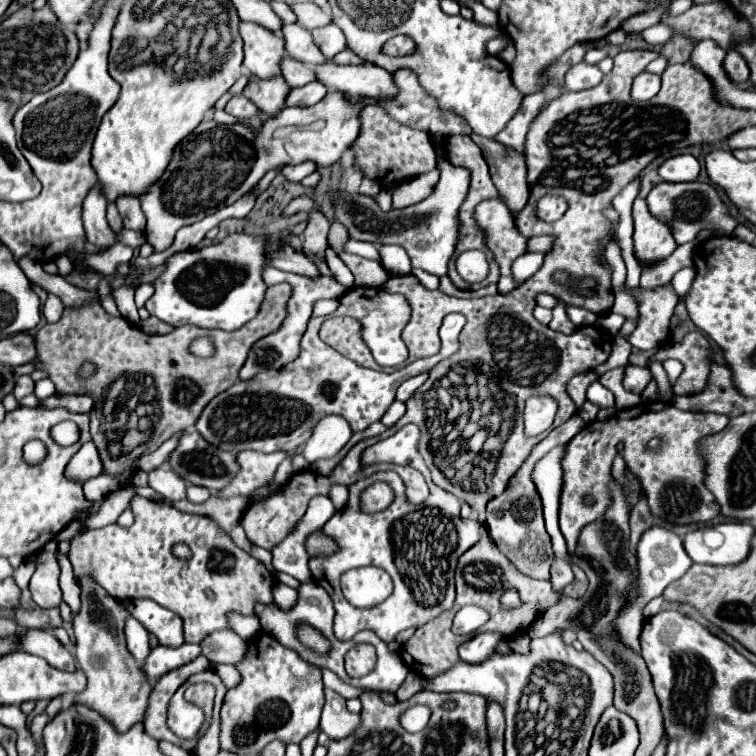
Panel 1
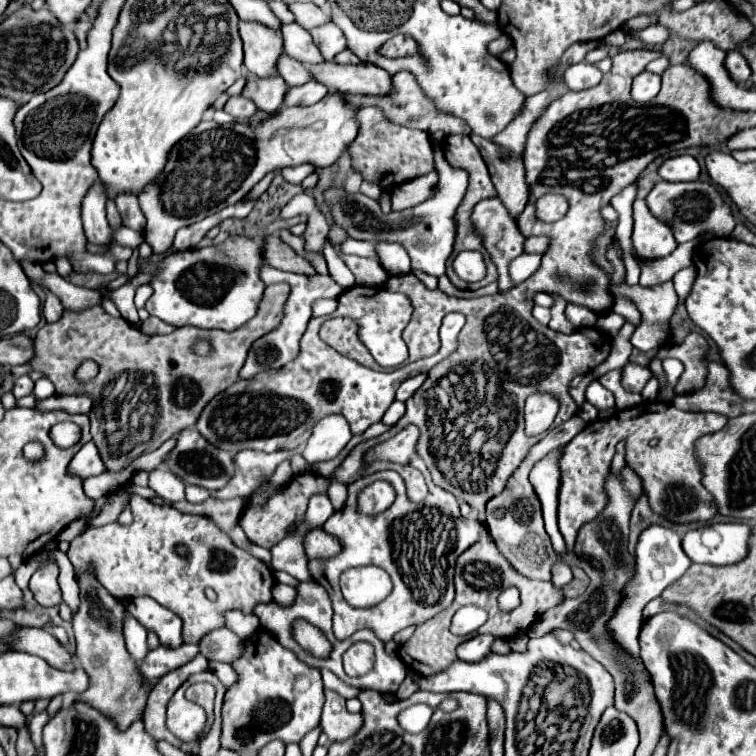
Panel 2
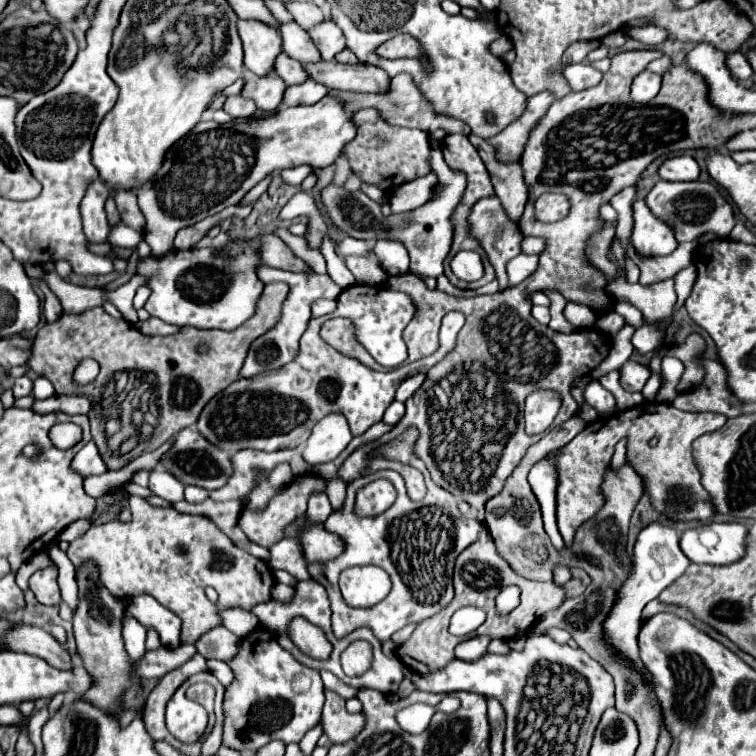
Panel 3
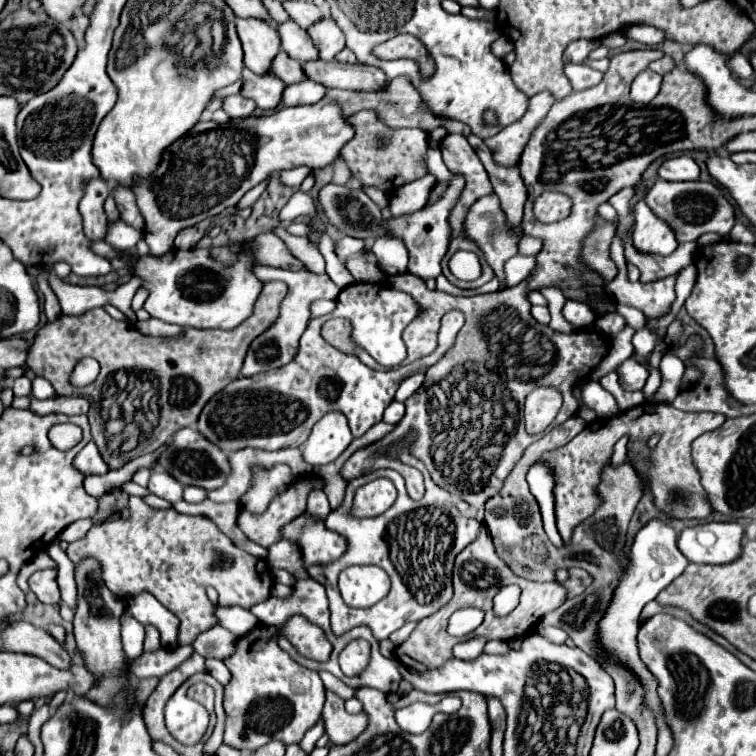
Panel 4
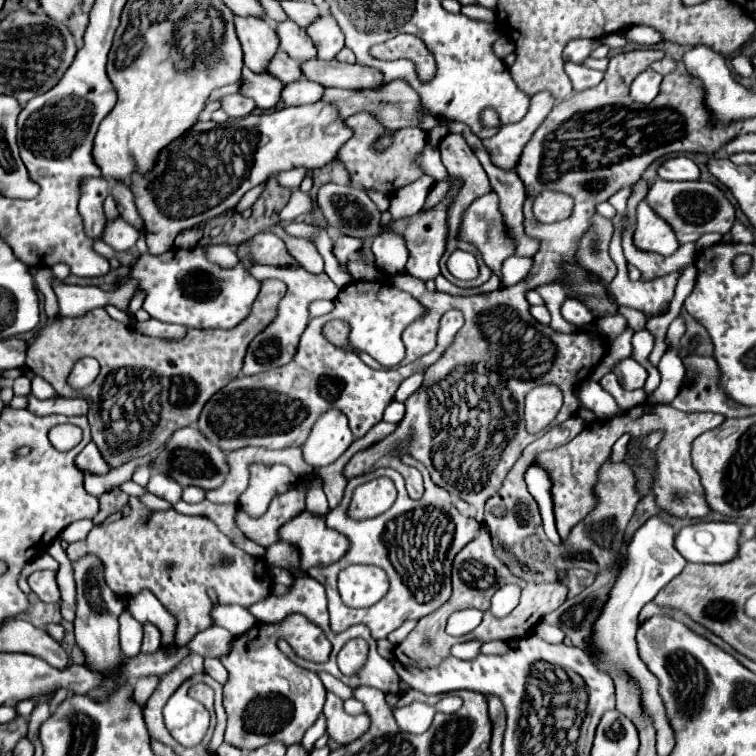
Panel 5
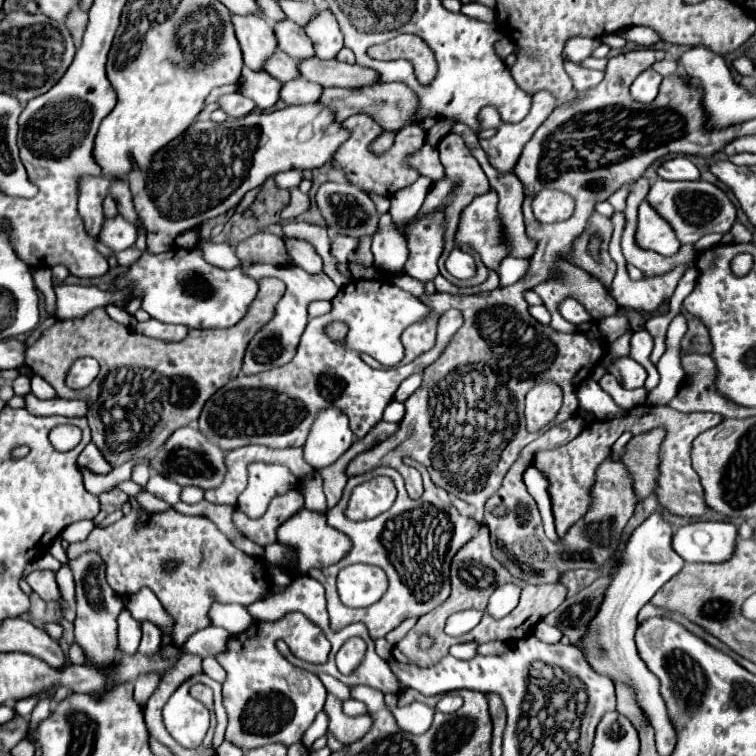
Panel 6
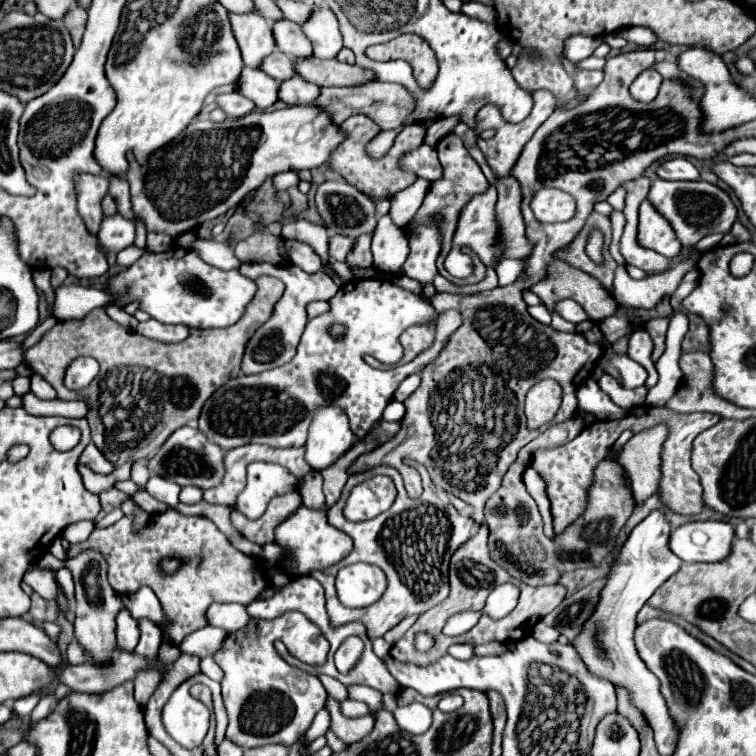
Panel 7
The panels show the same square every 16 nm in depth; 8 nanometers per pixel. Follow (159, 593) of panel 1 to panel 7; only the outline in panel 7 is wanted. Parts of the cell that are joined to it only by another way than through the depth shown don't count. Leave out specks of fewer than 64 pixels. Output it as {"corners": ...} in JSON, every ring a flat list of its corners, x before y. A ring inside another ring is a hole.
{"corners":[[176,508,154,514,140,534,132,532,132,518,128,516,110,528,94,528,86,542,68,550,68,556,72,558,84,548,98,548,104,554,108,560,108,582,116,592,136,592,140,586,150,586,154,590,164,608,164,616,171,622,171,625,160,626,160,630,172,644,178,644,186,634,208,625,204,612,210,602,240,602,246,606,268,586,268,576,260,560,232,548,226,536,208,518,186,516],[164,556,182,558,184,564,180,572,172,576,158,572,158,562]]}

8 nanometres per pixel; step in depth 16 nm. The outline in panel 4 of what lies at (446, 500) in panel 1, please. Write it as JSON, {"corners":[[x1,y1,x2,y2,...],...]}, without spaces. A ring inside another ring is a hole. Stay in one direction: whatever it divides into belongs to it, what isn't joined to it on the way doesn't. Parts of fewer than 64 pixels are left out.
{"corners":[[380,468,374,470,370,474,358,476,354,480,348,482,346,486,346,496,342,500,340,508,332,510,328,514,326,526,336,530,338,534,342,534,348,540,348,550,346,554,324,566,310,566,308,574,310,578,318,580,328,594,328,602,330,602,330,622,332,622,332,632,334,634,342,634,346,630,350,630,356,624,364,624,372,630,372,634,378,640,388,638,394,630,398,630,404,622,408,620,422,620,430,614,434,614,438,608,442,608,450,598,452,598,452,560,454,554,458,554,460,546,454,548,454,530,452,530,452,516,456,514,456,506,450,500,450,492,446,492,444,488,438,488,432,480,430,474,424,472,424,482,426,482,426,494,422,500,414,502,410,500,410,496,406,494,404,488,404,480,396,470,390,468],[386,476,394,482,396,490,398,490,398,498,396,504,392,504,384,514,374,516,374,518,352,518,350,516,350,504,352,504,352,496,354,490,374,478],[350,564,374,564,380,566,382,570,386,570,386,574,390,576,390,592,384,600,380,600,378,604,374,604,370,610,356,610,356,608,348,608,338,592,338,574,348,568]]}

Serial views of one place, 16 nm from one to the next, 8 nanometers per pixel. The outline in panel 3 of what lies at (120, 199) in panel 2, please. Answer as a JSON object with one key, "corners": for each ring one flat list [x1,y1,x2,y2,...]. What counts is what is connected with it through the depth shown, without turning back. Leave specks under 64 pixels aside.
{"corners":[[120,188,120,190,114,192,114,200,116,200,118,212,122,216,122,222,128,224,128,226,132,226,134,230,142,232,142,228,144,228,144,216,142,216,142,212,140,212,140,208,136,204,136,194,130,192,130,190]]}

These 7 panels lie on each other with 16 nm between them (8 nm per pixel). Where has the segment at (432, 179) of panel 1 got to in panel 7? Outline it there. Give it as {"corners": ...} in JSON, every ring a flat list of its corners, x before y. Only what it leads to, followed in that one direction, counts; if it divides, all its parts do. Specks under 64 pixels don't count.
{"corners":[[416,180,412,186,404,188,404,192,398,192,396,196,392,196,390,200,390,218,396,226,406,226,410,224,410,220,414,218,416,210,420,208,424,196,426,196,426,190,428,190,430,182,426,180]]}

